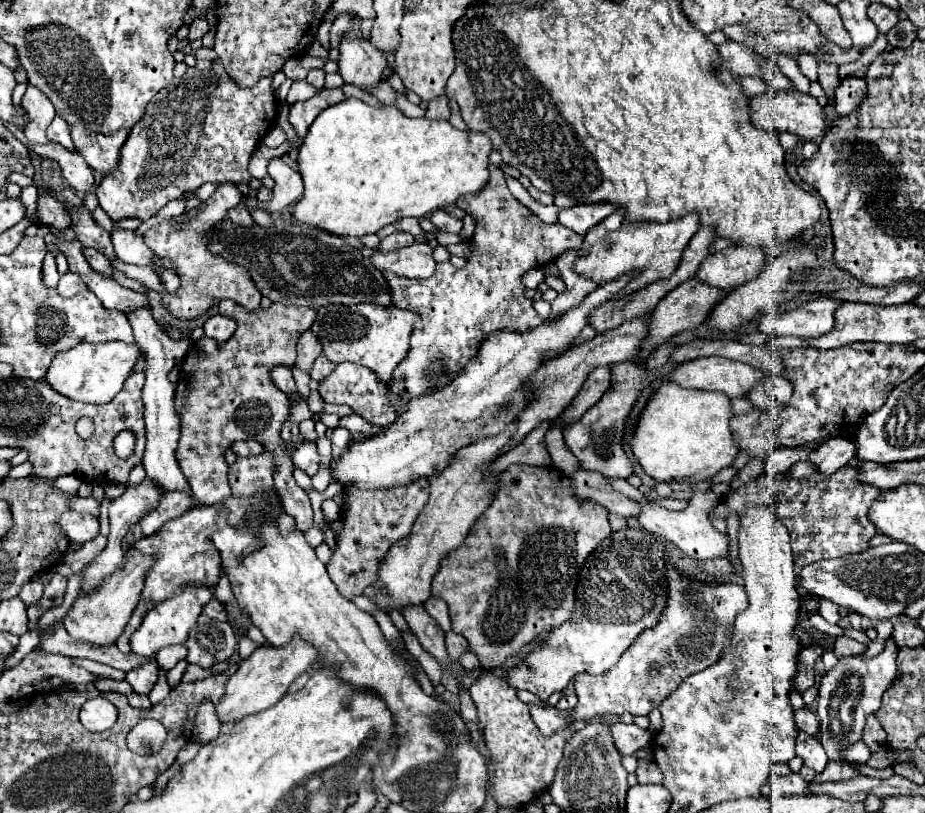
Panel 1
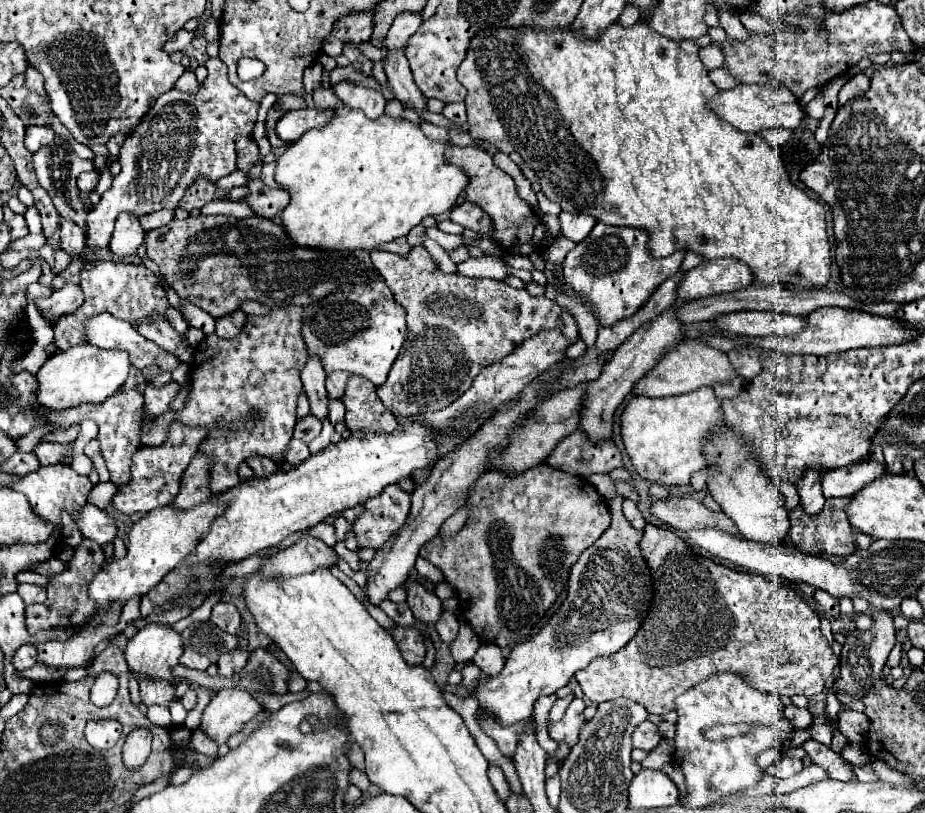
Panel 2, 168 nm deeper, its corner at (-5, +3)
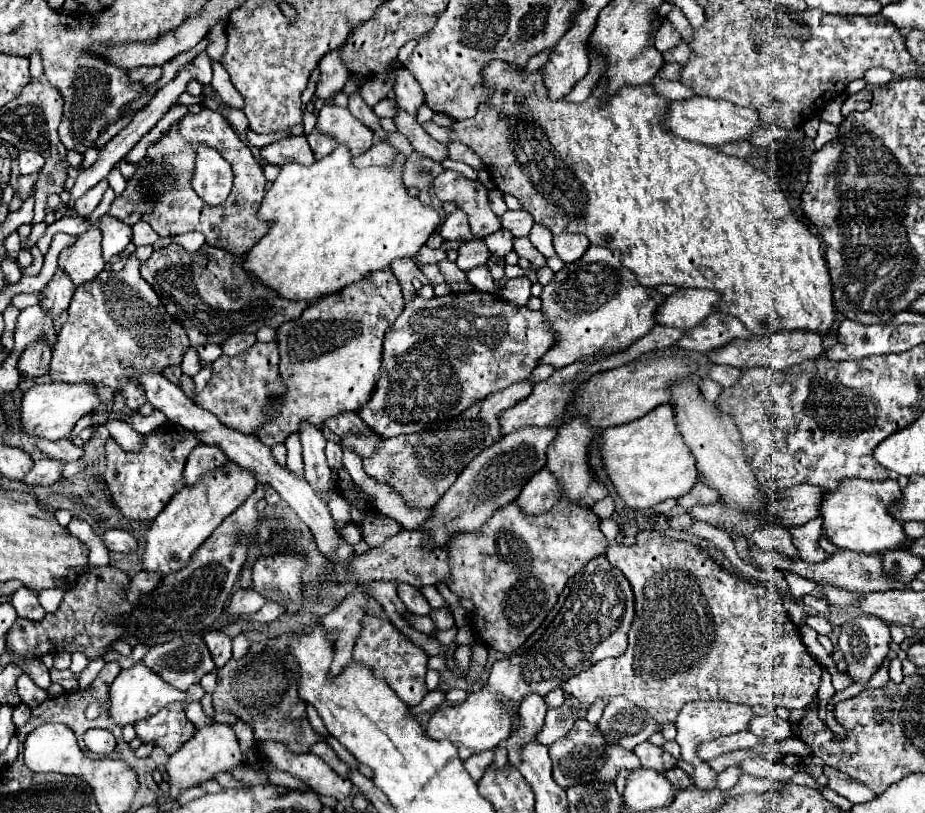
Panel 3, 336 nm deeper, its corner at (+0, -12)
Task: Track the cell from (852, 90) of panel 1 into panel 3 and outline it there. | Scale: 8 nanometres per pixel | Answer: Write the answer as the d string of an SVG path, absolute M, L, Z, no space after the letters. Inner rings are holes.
M863 89L863 91L851 95L851 97L843 103L841 113L843 113L843 117L847 117L847 115L853 113L853 111L865 111L865 109L869 109L869 103L871 103L871 91L869 91L869 89Z

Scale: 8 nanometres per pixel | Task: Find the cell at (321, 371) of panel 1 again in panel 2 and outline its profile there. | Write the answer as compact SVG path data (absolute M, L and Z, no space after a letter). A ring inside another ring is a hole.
M330 372L326 376L326 390L330 398L342 398L344 386L348 380L348 372Z

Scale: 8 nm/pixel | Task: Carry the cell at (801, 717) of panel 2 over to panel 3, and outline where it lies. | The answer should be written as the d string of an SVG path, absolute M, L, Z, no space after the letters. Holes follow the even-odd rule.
M769 715L753 717L747 729L753 731L753 735L757 737L769 737L769 739L787 739L789 735L793 735L789 721L779 717L769 717Z

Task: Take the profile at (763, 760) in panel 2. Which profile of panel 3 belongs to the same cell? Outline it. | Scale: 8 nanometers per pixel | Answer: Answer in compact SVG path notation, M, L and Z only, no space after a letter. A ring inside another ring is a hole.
M727 767L727 769L723 769L719 775L717 775L717 789L721 789L721 791L725 791L725 789L731 789L735 783L737 783L737 779L741 777L741 769L739 767Z

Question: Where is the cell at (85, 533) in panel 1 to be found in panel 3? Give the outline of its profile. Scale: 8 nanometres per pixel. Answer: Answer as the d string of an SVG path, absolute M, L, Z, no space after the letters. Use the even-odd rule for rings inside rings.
M109 529L109 531L103 535L103 539L105 539L109 551L121 551L121 553L137 551L137 539L135 539L129 531Z

